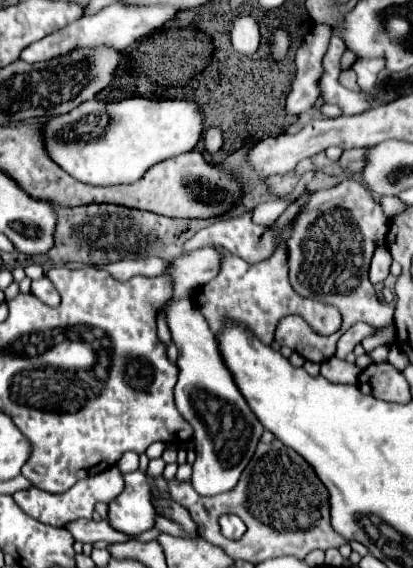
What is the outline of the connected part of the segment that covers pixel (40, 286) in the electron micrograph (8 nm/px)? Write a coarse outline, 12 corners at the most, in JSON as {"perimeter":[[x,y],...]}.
{"perimeter":[[47,277],[31,283],[31,293],[47,305],[57,305],[61,297]]}

